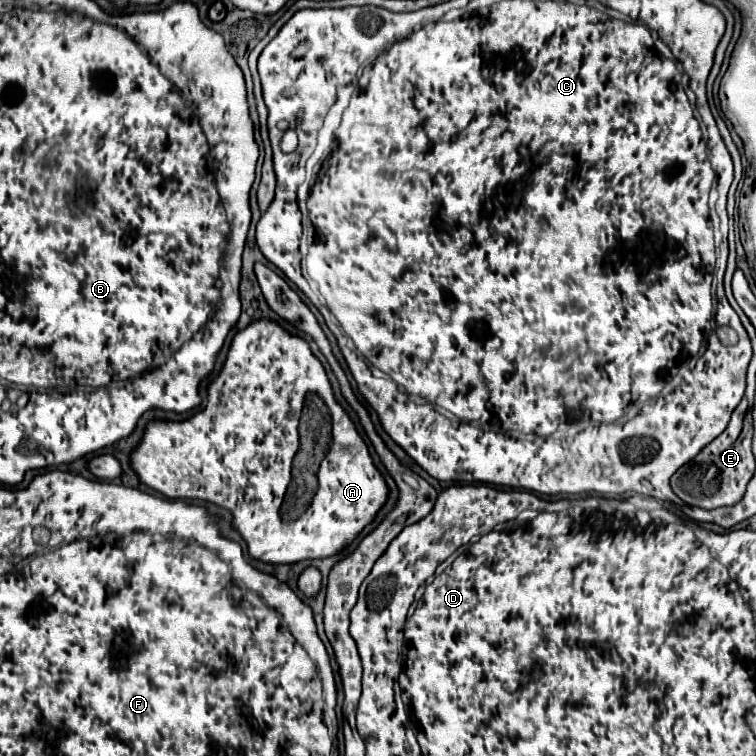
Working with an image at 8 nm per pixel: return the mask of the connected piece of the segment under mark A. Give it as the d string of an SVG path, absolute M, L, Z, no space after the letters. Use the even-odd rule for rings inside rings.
M253 321L249 327L241 329L235 337L233 337L233 343L231 343L231 349L229 349L229 355L227 355L227 361L221 369L221 373L213 379L213 383L209 385L209 401L207 401L207 407L189 417L187 421L175 421L175 423L151 423L145 431L145 437L141 441L141 445L133 451L131 455L131 461L133 461L133 469L137 471L141 483L149 485L151 489L159 491L161 495L169 497L169 499L201 499L201 501L211 501L223 509L229 509L233 513L233 525L235 529L241 533L241 537L245 539L247 543L247 551L251 557L255 559L261 559L261 561L267 561L267 563L295 563L295 561L303 561L303 559L317 559L317 557L327 557L327 555L333 555L337 551L341 551L367 523L373 521L375 513L381 509L381 505L387 501L387 485L385 485L385 479L383 475L377 471L377 467L373 465L373 459L369 455L369 449L365 445L365 441L361 439L361 435L357 433L353 421L349 419L349 415L341 409L341 405L335 401L333 397L333 391L331 391L331 385L329 385L329 379L325 375L325 369L323 365L319 363L317 357L313 357L309 345L305 339L301 337L293 337L289 335L287 331L283 331L277 323L271 323L271 321ZM307 395L319 395L327 409L331 411L331 417L333 417L333 443L331 443L331 449L329 449L329 457L325 457L321 461L321 467L319 467L319 489L309 505L307 511L303 511L295 521L283 521L281 517L281 503L283 503L283 497L285 497L285 491L291 483L291 461L299 449L299 435L297 435L297 427L299 427L299 417L301 417L301 409L305 405L305 399Z

